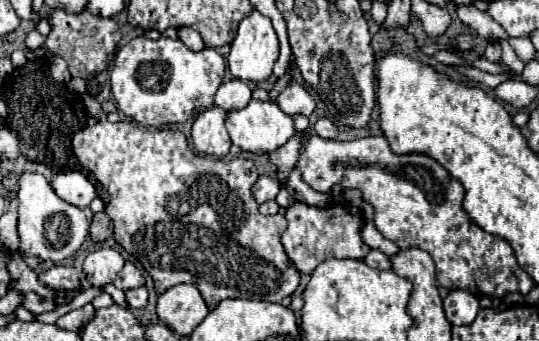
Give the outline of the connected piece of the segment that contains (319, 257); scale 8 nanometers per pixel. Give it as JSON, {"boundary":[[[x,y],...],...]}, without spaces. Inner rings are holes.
{"boundary":[[[295,203],[285,213],[287,229],[283,233],[283,247],[301,273],[311,273],[319,263],[327,259],[363,259],[369,247],[361,241],[359,233],[363,227],[363,217],[357,207],[331,205],[327,209],[309,207],[305,203]]]}

